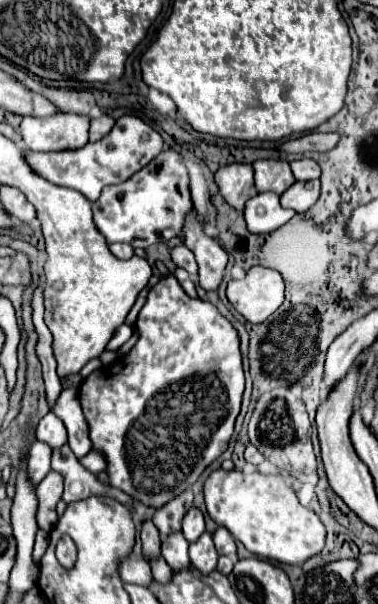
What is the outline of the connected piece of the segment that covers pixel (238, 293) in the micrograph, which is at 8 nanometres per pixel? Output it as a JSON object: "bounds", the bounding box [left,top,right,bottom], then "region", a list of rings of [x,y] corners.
{"bounds":[227,266,283,322],"region":[[[253,266],[245,278],[227,284],[227,298],[247,322],[265,322],[283,304],[283,278],[277,270]]]}

